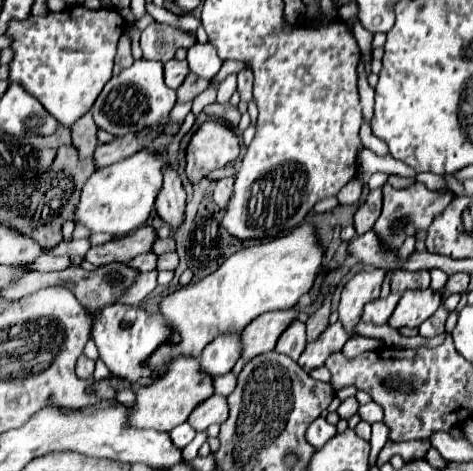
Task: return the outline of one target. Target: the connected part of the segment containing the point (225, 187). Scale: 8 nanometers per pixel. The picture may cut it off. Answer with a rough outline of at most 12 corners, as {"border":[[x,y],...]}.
{"border":[[233,176],[215,184],[213,200],[219,208],[227,206]]}

